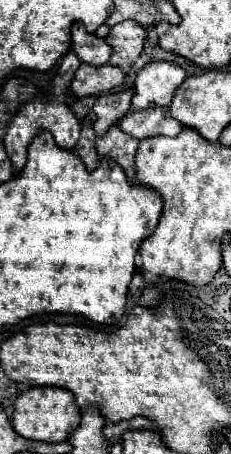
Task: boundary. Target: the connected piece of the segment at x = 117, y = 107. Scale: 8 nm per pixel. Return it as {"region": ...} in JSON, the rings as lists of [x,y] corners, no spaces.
{"region":[[[121,91],[121,93],[107,93],[101,95],[93,107],[95,115],[97,115],[97,123],[95,123],[95,135],[101,137],[105,135],[105,131],[109,131],[111,125],[117,125],[131,109],[131,97],[133,91]]]}

